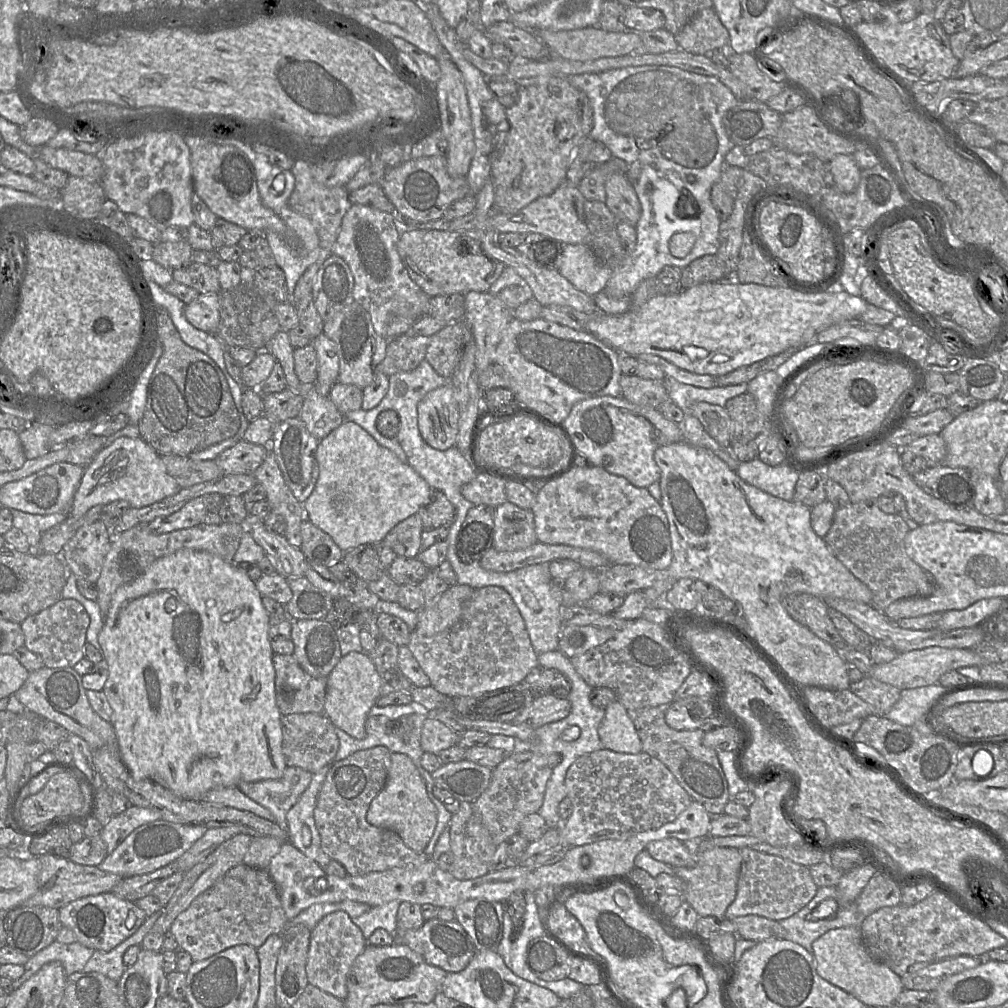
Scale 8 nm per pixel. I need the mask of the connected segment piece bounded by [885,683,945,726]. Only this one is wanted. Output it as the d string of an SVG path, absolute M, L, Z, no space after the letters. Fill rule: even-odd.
M939 683L917 688L900 690L900 697L886 718L905 726L923 720L923 716L932 701L944 691Z

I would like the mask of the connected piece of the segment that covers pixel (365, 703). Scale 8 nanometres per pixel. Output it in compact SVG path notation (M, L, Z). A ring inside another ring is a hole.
M350 652L341 657L327 677L324 714L335 727L342 729L355 739L364 739L365 722L370 709L381 697L380 688L380 676L368 654Z

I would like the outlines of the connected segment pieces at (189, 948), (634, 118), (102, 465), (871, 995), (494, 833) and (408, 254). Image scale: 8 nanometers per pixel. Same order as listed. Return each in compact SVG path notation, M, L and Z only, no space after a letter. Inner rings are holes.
M244 863L231 868L212 887L197 896L190 906L173 922L170 933L176 939L179 950L189 953L194 962L206 960L236 945L262 946L271 935L280 935L289 920L282 907L278 888L267 869L253 868Z
M630 66L601 73L573 75L567 79L573 87L584 92L590 102L593 128L589 137L605 144L612 157L622 159L628 165L635 161L643 164L639 178L633 183L641 205L641 216L635 226L636 246L632 253L626 254L619 266L612 269L612 277L603 290L605 294L613 298L631 297L642 281L655 278L664 267L683 269L697 258L716 254L720 246L721 220L710 195L712 186L720 180L725 166L725 155L735 145L726 134L723 116L738 104L738 98L716 77L688 72L674 66ZM668 171L676 172L681 177L684 185L682 191L666 178ZM688 175L695 177L693 183L688 182ZM682 232L693 233L695 243L685 257L676 258L670 253L669 240L674 234Z
M141 437L116 439L101 449L85 467L68 518L80 519L95 505L118 500L128 501L132 508L143 508L177 494L182 488L169 475L161 456Z
M849 926L829 930L814 941L812 951L817 973L868 1007L896 1004L897 997L904 989L898 974L871 957L863 943L861 927Z
M512 753L492 770L489 786L471 806L475 815L481 818L495 845L498 846L517 834L521 821L527 815L538 812L543 804L546 784L560 761L561 756L557 753Z
M435 229L407 231L399 236L397 251L412 281L429 297L455 293L465 295L469 291L487 292L506 267L504 263L493 259L484 252L477 231L440 231Z

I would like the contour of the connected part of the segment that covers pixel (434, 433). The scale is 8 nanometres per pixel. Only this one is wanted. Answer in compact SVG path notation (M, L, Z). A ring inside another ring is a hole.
M451 383L428 392L417 405L418 428L431 447L445 451L456 444L459 409Z

